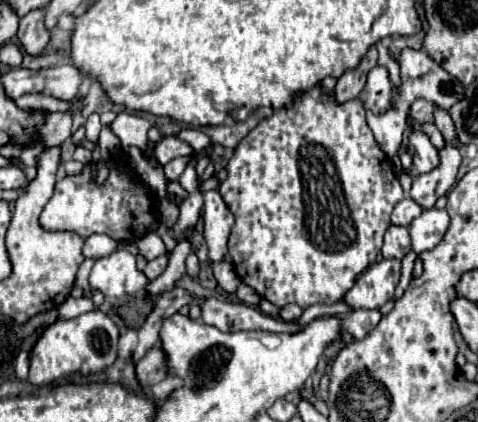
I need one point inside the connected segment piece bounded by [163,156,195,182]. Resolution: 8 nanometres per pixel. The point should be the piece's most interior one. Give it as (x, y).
(173, 169)

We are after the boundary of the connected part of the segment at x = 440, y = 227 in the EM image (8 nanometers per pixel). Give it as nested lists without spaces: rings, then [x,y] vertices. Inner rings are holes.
[[[425,209],[409,225],[413,251],[419,255],[423,251],[433,249],[443,239],[447,227],[449,227],[449,215],[445,209]]]

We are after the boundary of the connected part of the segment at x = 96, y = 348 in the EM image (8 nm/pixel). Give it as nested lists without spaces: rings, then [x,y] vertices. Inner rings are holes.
[[[99,309],[67,321],[57,319],[43,331],[39,341],[31,349],[31,367],[29,367],[27,381],[39,387],[69,377],[73,373],[91,375],[103,371],[111,367],[113,361],[117,359],[117,339],[119,339],[117,325],[109,315],[101,313]]]

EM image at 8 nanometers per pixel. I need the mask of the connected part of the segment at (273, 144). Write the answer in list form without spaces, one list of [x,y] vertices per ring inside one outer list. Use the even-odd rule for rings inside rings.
[[[315,85],[313,89],[295,95],[291,105],[277,109],[269,117],[261,119],[235,147],[233,157],[227,163],[227,173],[229,173],[227,179],[219,185],[219,193],[225,199],[231,213],[235,215],[235,225],[231,229],[231,235],[229,235],[229,255],[233,259],[235,273],[241,277],[243,283],[253,287],[259,295],[263,295],[265,299],[269,299],[277,307],[283,307],[287,303],[297,303],[301,309],[305,309],[313,303],[325,303],[325,305],[337,303],[345,295],[345,291],[349,291],[353,287],[357,275],[361,275],[371,263],[375,263],[377,255],[381,253],[383,235],[385,235],[387,227],[391,225],[391,221],[389,221],[391,211],[405,197],[405,193],[399,185],[399,179],[393,173],[391,159],[379,149],[379,145],[377,145],[377,141],[375,141],[375,137],[365,121],[363,103],[359,99],[337,103],[335,93],[329,93],[329,97],[325,101],[321,85]]]

